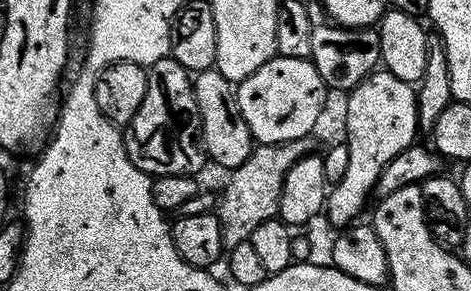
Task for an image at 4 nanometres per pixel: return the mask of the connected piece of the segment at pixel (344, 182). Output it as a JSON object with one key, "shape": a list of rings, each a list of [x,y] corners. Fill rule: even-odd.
{"shape":[[[379,68],[346,95],[347,138],[345,138],[345,145],[349,148],[349,168],[345,168],[345,176],[341,176],[341,180],[330,187],[325,203],[325,215],[333,227],[346,228],[358,219],[355,217],[362,212],[367,197],[369,199],[372,197],[385,164],[389,164],[389,160],[393,160],[397,152],[401,152],[406,146],[416,141],[415,134],[417,135],[419,130],[419,109],[415,103],[415,92],[416,87],[412,83],[397,80],[397,76]]]}

